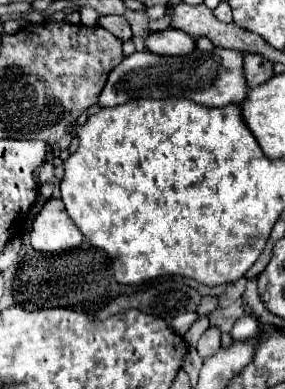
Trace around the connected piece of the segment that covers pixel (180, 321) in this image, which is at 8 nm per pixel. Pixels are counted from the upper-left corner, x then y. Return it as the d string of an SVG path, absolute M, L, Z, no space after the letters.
M181 313L181 315L173 317L173 321L171 321L171 329L173 329L175 333L183 335L183 333L191 327L191 323L193 323L195 319L197 319L195 313Z

